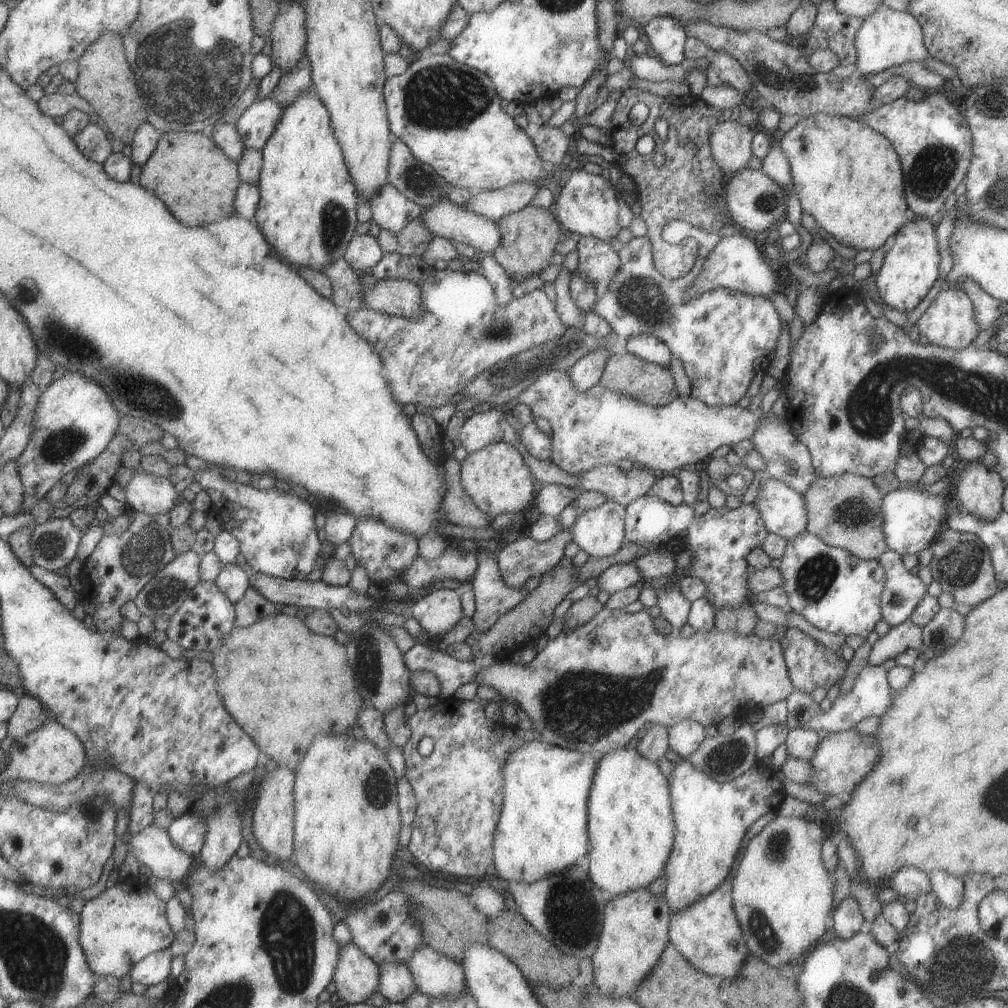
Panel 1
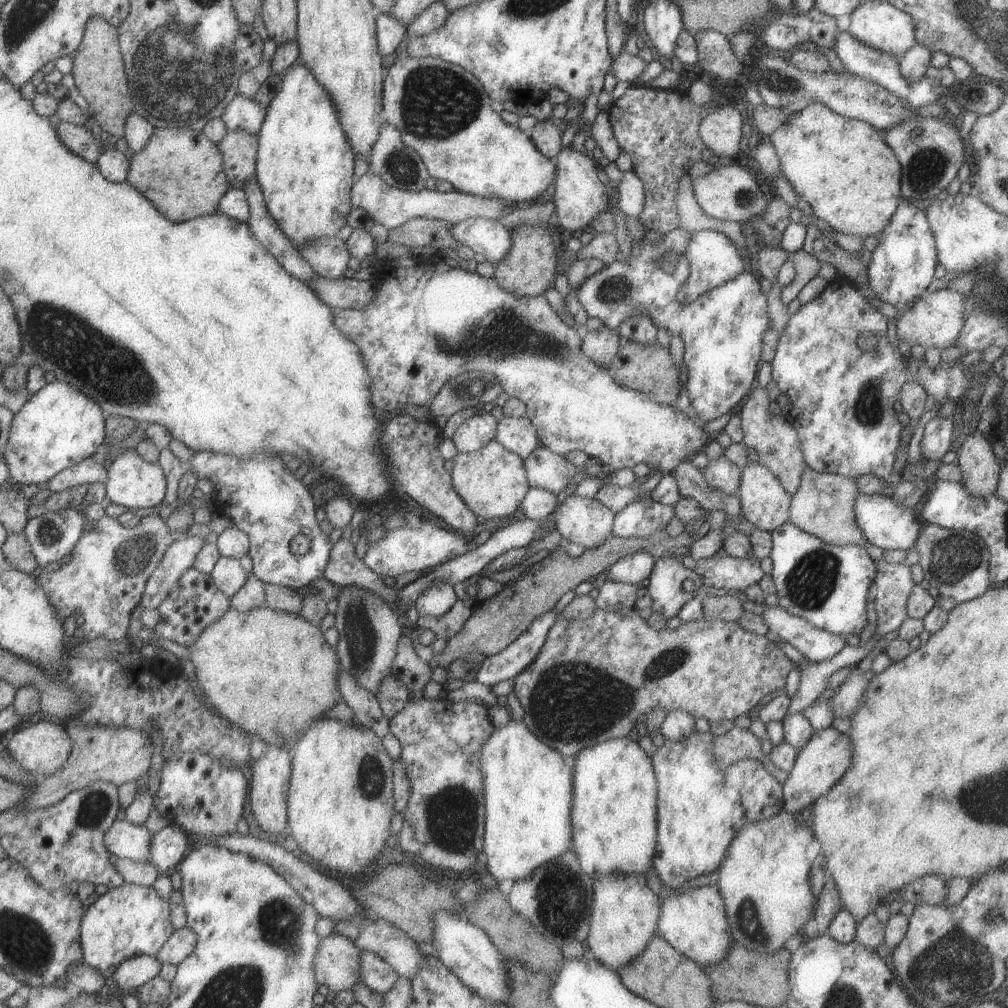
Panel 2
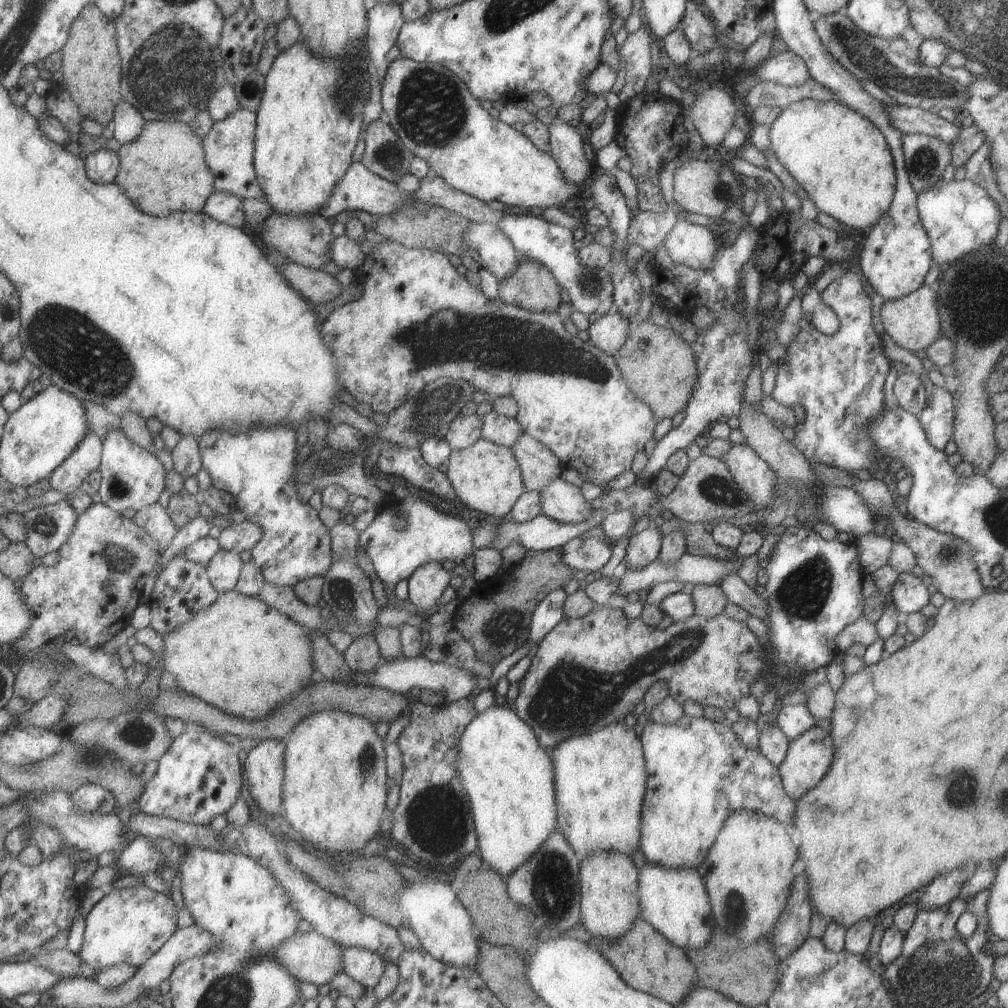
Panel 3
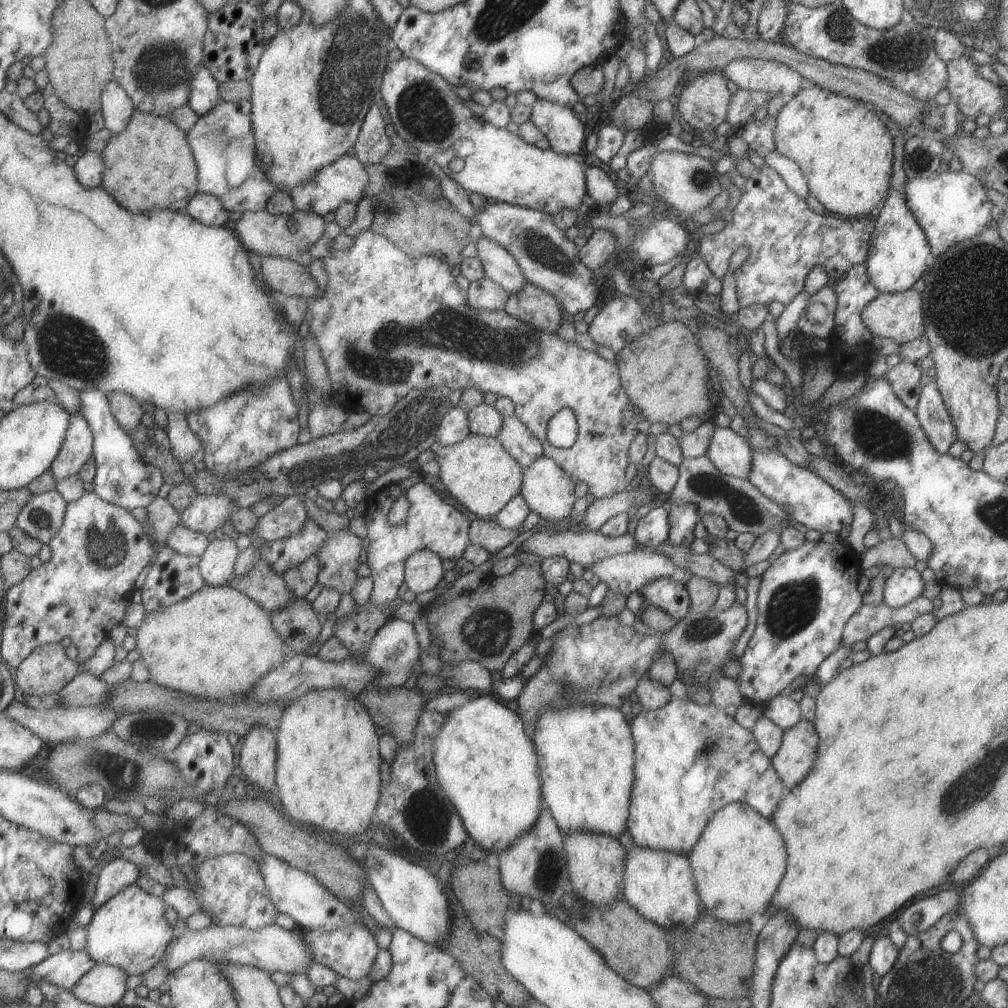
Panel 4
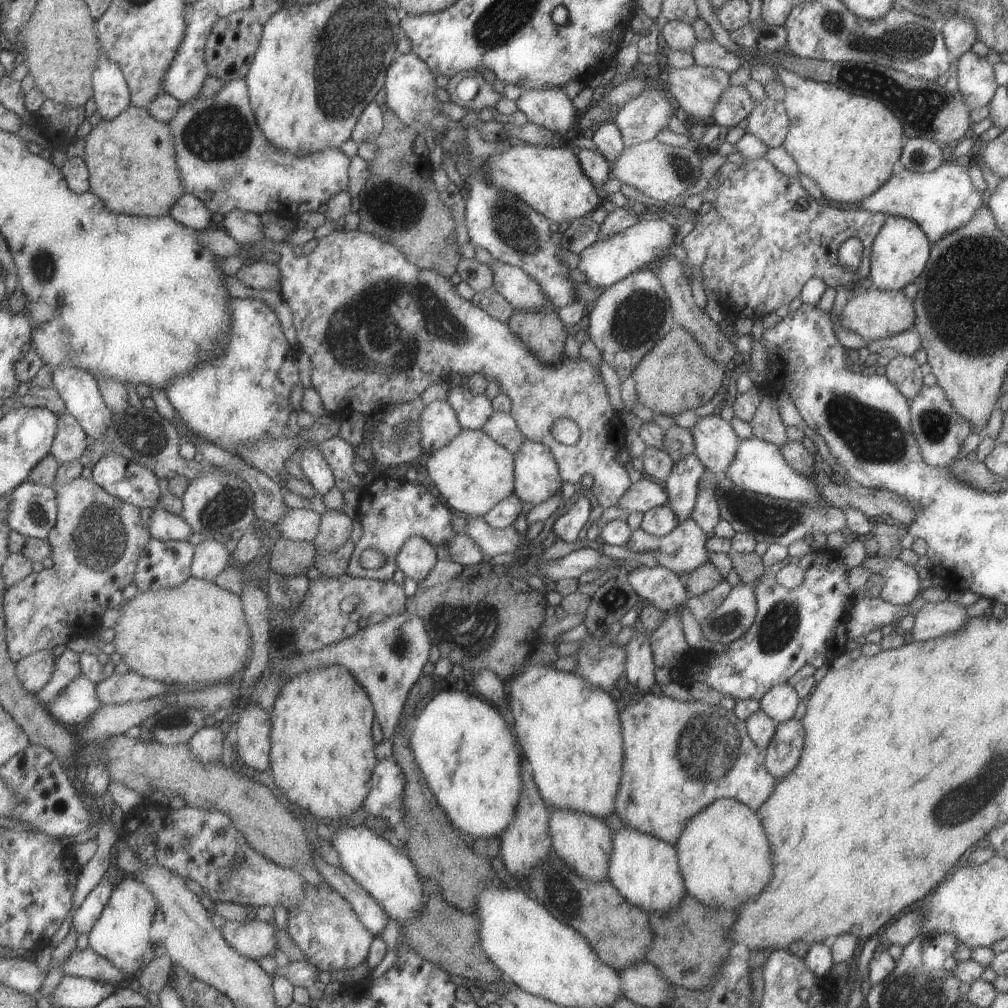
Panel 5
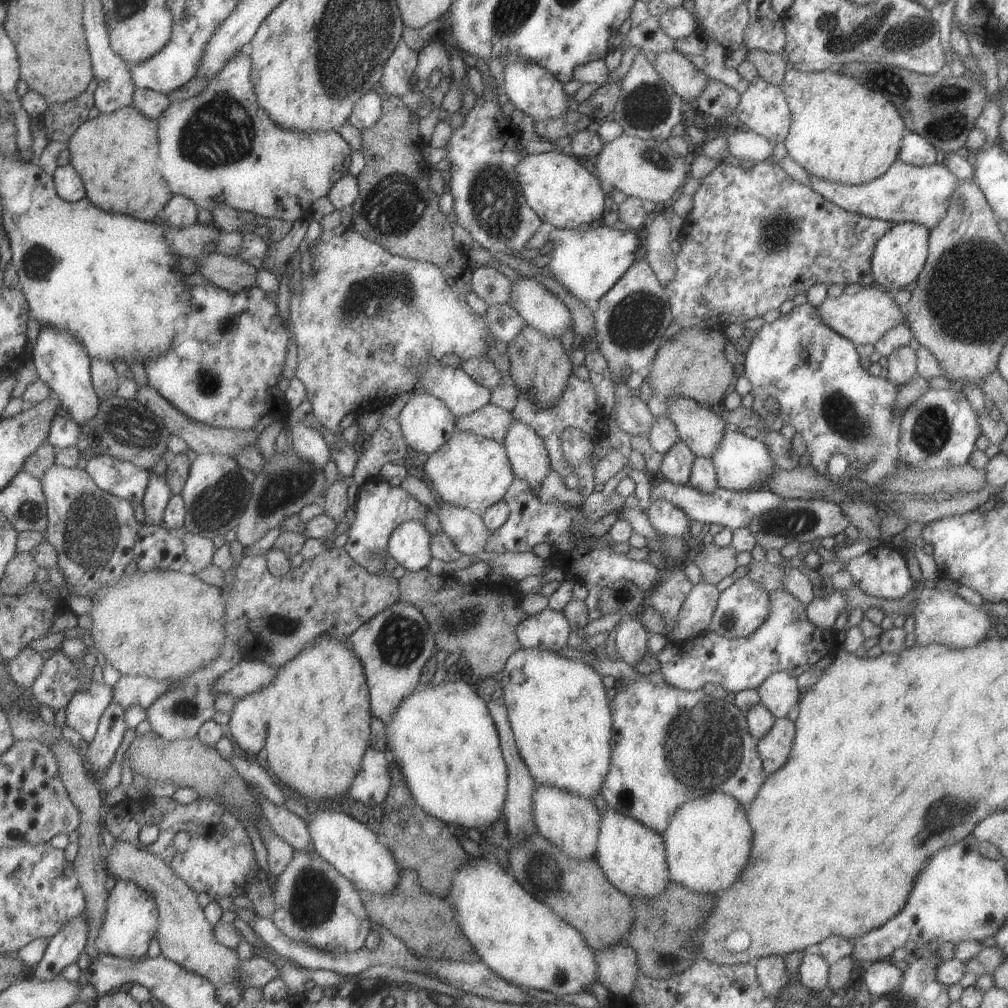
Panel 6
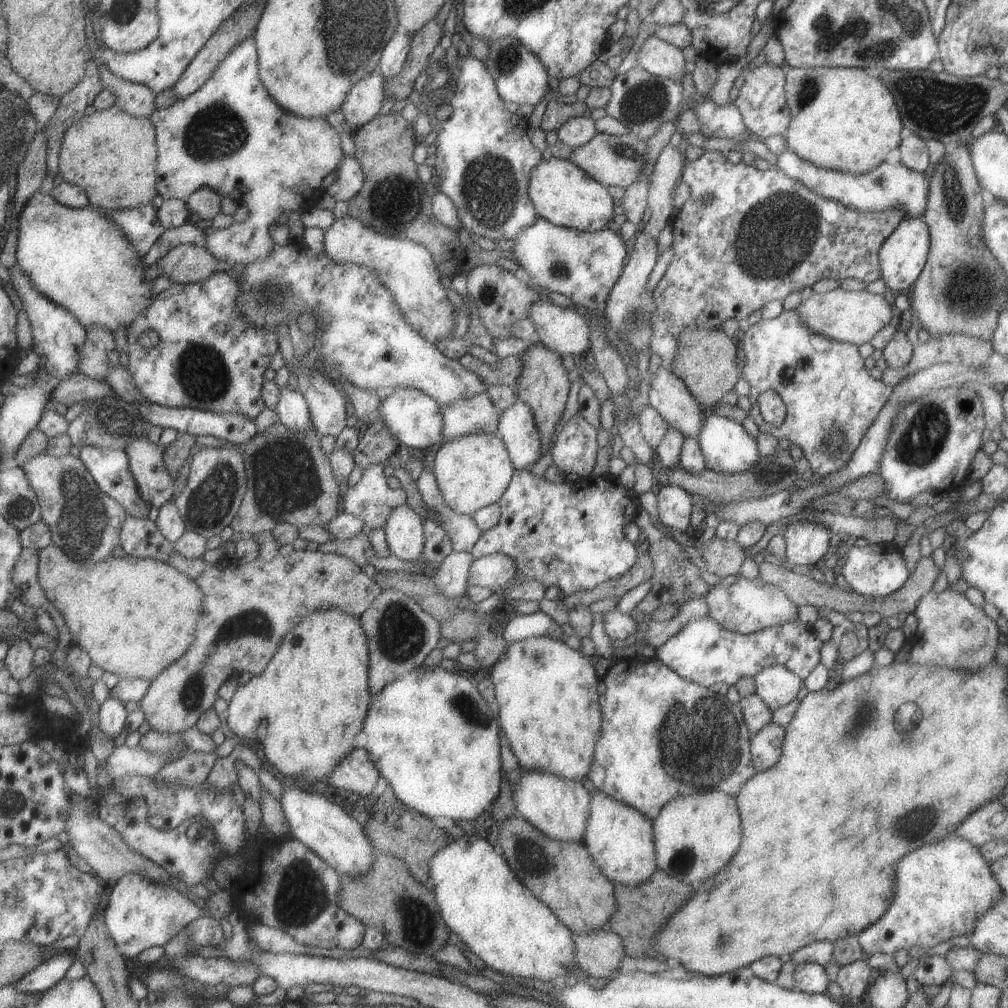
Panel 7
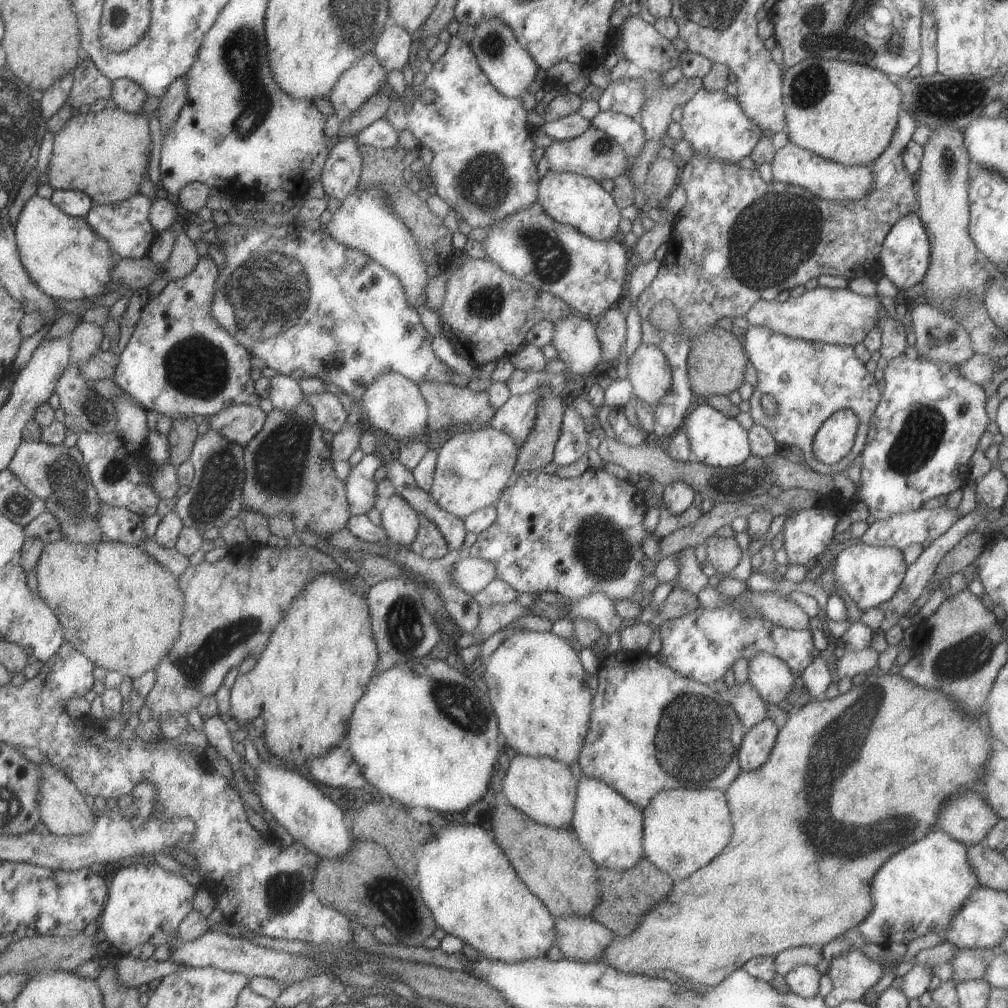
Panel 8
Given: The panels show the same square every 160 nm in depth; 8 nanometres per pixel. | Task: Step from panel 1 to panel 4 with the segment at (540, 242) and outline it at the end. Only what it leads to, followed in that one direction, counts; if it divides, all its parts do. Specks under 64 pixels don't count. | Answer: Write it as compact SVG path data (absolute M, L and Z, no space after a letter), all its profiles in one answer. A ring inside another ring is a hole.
M527 280L517 292L508 294L503 310L534 329L550 333L555 333L565 317L554 296Z

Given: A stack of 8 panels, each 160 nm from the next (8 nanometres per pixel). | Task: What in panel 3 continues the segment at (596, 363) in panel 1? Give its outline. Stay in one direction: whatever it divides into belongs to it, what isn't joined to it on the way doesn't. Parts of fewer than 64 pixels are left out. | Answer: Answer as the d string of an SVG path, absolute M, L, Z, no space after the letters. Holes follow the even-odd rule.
M607 313L586 328L588 343L613 356L628 337L630 322L619 313Z

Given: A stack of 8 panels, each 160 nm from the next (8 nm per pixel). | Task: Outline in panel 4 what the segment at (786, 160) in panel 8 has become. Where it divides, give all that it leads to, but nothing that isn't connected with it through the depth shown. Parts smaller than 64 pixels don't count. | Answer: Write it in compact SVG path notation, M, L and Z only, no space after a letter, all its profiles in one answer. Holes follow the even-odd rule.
M946 167L930 179L906 178L904 195L907 208L924 232L930 246L930 260L945 252L949 246L977 236L985 227L993 225L994 221L989 215L992 203L985 191L974 176L963 170L951 172Z

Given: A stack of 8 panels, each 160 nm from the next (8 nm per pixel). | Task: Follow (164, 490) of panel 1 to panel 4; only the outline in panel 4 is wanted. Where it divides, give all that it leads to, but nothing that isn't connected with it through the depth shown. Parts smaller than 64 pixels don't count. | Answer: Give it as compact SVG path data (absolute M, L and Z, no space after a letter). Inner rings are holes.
M96 390L79 391L81 416L92 432L92 457L96 471L92 480L94 493L106 503L130 511L146 507L157 495L166 478L156 466L146 463L132 443L132 438L113 418L104 394Z

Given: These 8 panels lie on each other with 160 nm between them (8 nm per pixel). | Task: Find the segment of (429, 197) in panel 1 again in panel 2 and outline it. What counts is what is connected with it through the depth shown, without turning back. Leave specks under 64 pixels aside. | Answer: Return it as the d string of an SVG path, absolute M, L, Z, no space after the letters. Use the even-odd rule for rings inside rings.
M383 121L379 136L367 159L367 172L404 191L416 193L425 189L425 180L431 176L420 156L403 144L400 132Z

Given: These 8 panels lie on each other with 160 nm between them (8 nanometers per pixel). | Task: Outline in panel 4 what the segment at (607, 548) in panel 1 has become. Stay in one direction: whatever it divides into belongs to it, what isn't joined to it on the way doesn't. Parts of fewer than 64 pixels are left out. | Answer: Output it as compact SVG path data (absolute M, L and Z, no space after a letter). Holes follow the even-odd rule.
M549 457L536 458L526 469L522 470L520 495L525 499L531 511L536 512L542 519L566 519L571 512L574 495L574 485L570 476Z

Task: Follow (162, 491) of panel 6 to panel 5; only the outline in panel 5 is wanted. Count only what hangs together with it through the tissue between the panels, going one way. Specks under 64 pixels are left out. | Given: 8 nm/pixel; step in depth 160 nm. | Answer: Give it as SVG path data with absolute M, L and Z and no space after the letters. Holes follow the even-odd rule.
M158 505L153 507L148 531L150 536L162 541L186 541L192 530L178 515L169 514Z

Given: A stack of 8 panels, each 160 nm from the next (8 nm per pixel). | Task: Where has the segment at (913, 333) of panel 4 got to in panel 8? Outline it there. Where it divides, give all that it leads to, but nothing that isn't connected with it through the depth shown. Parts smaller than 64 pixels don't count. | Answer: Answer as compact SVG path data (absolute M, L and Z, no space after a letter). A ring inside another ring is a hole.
M816 287L797 298L790 297L785 302L757 300L744 317L749 327L769 328L769 332L789 338L855 347L863 341L867 332L876 329L882 313L877 295L861 296L850 289Z

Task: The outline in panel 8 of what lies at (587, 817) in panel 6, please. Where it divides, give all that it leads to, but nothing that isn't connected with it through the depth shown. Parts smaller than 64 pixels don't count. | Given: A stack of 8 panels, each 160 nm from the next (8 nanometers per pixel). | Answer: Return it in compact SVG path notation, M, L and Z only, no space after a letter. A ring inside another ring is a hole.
M517 754L509 760L509 766L501 779L499 797L502 797L507 805L520 810L539 824L553 828L570 828L577 782L563 762L547 756Z

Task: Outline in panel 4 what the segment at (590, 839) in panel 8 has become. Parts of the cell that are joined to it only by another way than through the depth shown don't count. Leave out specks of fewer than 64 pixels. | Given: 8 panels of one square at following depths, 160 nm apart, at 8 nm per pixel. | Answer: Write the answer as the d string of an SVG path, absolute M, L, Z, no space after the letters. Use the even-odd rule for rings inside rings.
M632 844L624 860L622 896L645 920L664 928L692 927L702 909L690 862L685 855Z

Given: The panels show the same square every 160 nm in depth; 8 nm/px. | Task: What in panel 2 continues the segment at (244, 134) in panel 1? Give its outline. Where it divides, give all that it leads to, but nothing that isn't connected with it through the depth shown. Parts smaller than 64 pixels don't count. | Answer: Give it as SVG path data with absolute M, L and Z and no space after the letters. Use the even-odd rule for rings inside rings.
M236 94L225 107L220 119L229 131L239 129L248 135L256 136L261 128L266 108L255 99Z

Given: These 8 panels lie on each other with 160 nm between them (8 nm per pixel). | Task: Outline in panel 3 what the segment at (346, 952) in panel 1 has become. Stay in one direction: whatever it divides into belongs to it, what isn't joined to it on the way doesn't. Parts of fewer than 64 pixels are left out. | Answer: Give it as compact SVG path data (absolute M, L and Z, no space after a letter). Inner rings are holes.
M318 932L295 933L284 940L274 952L276 961L298 981L311 982L316 987L328 984L332 976L342 972L342 948Z

